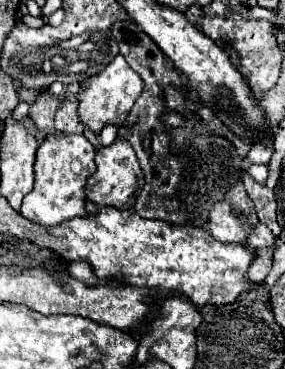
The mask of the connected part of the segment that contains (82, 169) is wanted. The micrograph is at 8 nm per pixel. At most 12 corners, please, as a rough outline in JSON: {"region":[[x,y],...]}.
{"region":[[48,135],[20,213],[40,225],[86,215],[94,147]]}

